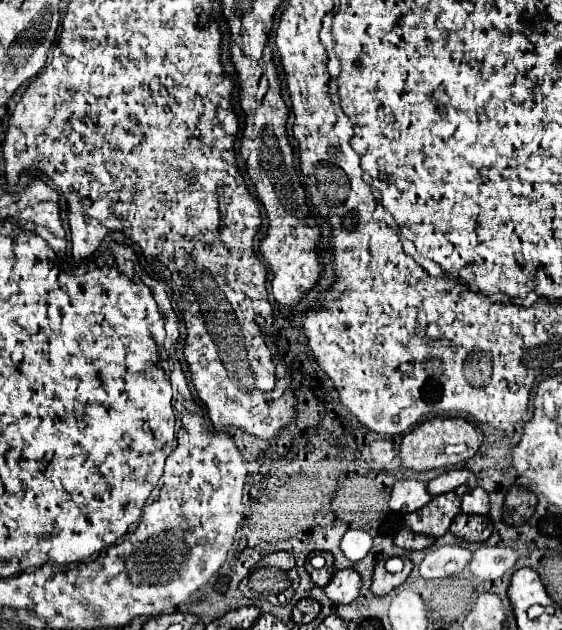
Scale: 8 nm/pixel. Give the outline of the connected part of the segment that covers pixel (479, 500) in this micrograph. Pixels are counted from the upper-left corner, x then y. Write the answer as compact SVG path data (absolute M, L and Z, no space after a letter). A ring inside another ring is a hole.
M458 487L454 491L460 497L460 511L464 515L486 515L488 513L488 495L480 487Z

